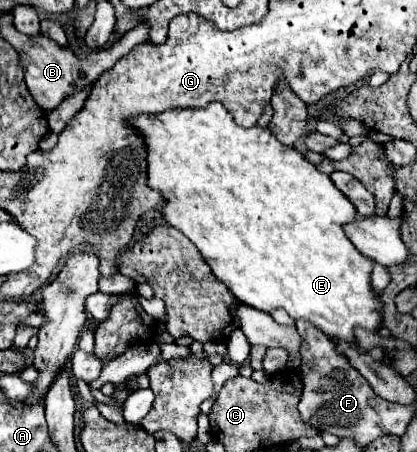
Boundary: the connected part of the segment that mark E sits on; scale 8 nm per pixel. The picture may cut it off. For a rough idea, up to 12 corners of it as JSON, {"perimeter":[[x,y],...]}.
{"perimeter":[[219,102],[143,114],[165,220],[237,300],[355,346],[333,180]]}

